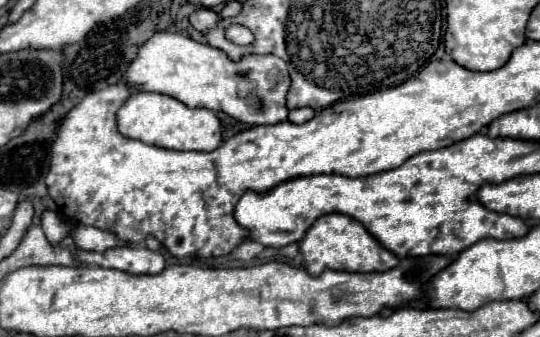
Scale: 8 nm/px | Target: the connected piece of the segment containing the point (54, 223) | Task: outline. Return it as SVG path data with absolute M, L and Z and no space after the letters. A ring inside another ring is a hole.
M45 211L45 213L43 213L41 227L43 227L45 237L49 239L49 243L61 243L61 239L71 233L71 227L73 227L73 225L69 225L63 217L59 217L59 213L55 213L55 211Z

